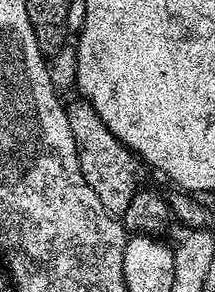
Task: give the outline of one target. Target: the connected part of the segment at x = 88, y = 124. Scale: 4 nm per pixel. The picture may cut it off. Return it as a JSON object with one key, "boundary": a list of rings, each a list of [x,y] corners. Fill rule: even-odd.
{"boundary":[[[76,98],[76,103],[66,104],[69,129],[73,133],[73,141],[77,149],[77,161],[81,165],[81,177],[89,181],[89,189],[97,193],[101,205],[112,215],[122,216],[125,209],[129,209],[129,201],[133,201],[136,191],[140,190],[139,167],[141,160],[139,156],[130,151],[126,145],[101,121],[99,114],[89,105],[86,99]]]}

